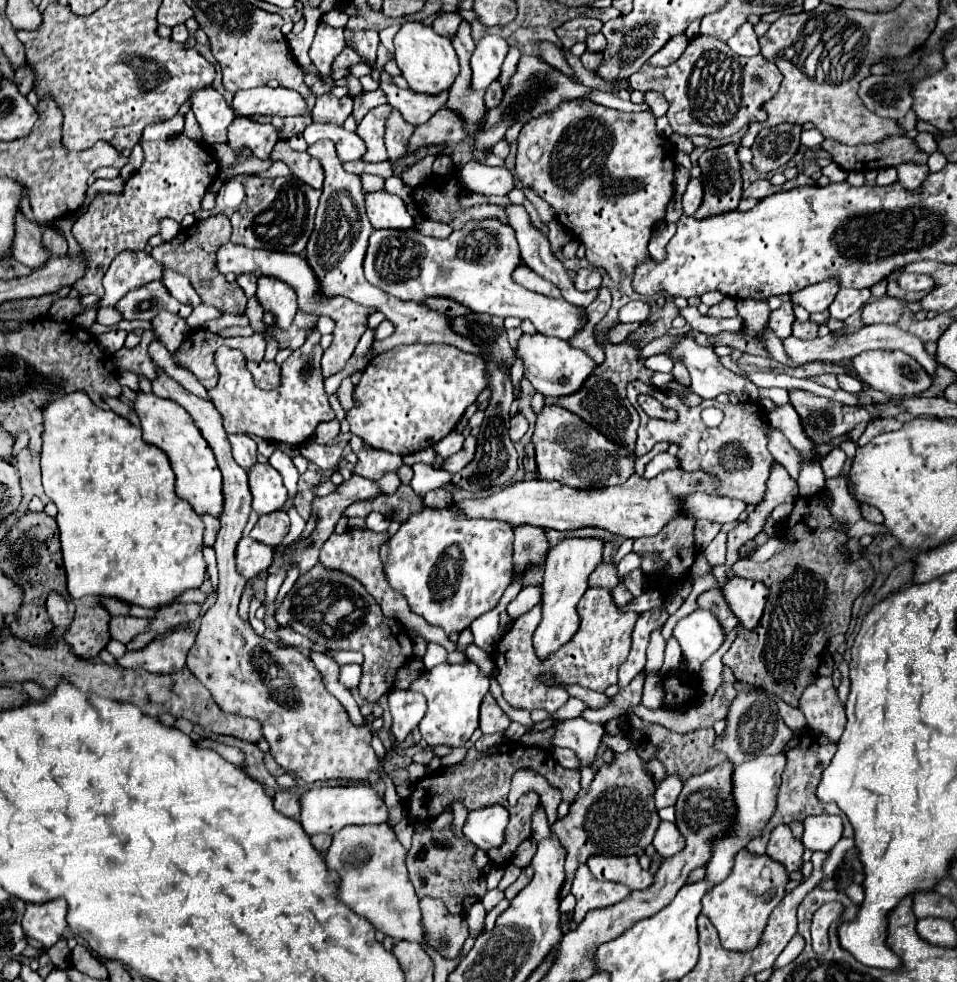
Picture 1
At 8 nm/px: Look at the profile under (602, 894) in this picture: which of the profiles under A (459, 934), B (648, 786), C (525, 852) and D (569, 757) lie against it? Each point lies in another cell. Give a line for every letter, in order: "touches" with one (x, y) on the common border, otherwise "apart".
A: apart
B: touches (574, 875)
C: apart
D: apart

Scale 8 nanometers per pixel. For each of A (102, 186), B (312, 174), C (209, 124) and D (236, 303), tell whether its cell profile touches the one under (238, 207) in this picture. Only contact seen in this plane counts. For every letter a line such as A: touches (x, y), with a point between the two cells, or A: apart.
A: apart
B: touches (306, 182)
C: apart
D: touches (226, 217)

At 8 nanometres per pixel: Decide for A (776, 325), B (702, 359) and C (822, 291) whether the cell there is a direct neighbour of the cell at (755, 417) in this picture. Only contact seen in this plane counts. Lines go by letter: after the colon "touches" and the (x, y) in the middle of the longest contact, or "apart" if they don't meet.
A: apart
B: touches (747, 400)
C: apart

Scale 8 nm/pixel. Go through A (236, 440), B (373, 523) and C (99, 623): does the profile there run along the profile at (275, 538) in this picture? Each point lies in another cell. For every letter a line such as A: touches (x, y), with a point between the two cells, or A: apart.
A: apart
B: apart
C: apart

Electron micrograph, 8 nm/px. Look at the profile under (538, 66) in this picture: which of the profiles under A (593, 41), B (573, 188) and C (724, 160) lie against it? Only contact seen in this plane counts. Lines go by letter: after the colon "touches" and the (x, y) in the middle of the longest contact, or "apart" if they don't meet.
A: apart
B: touches (590, 101)
C: apart

